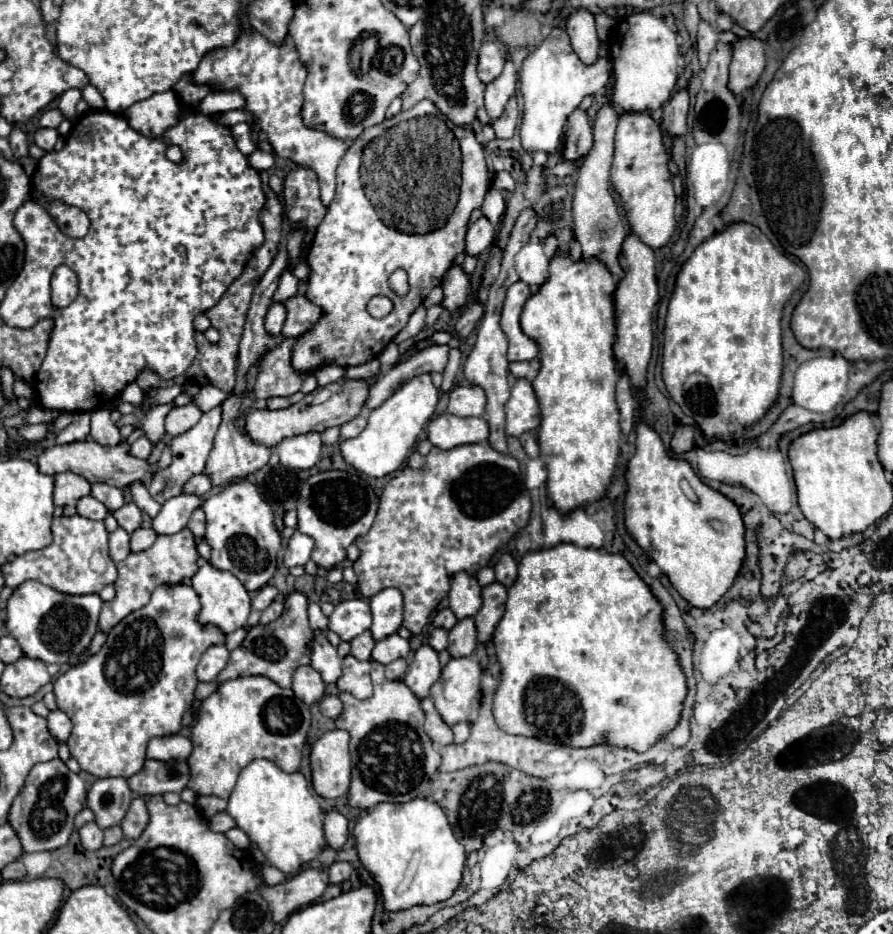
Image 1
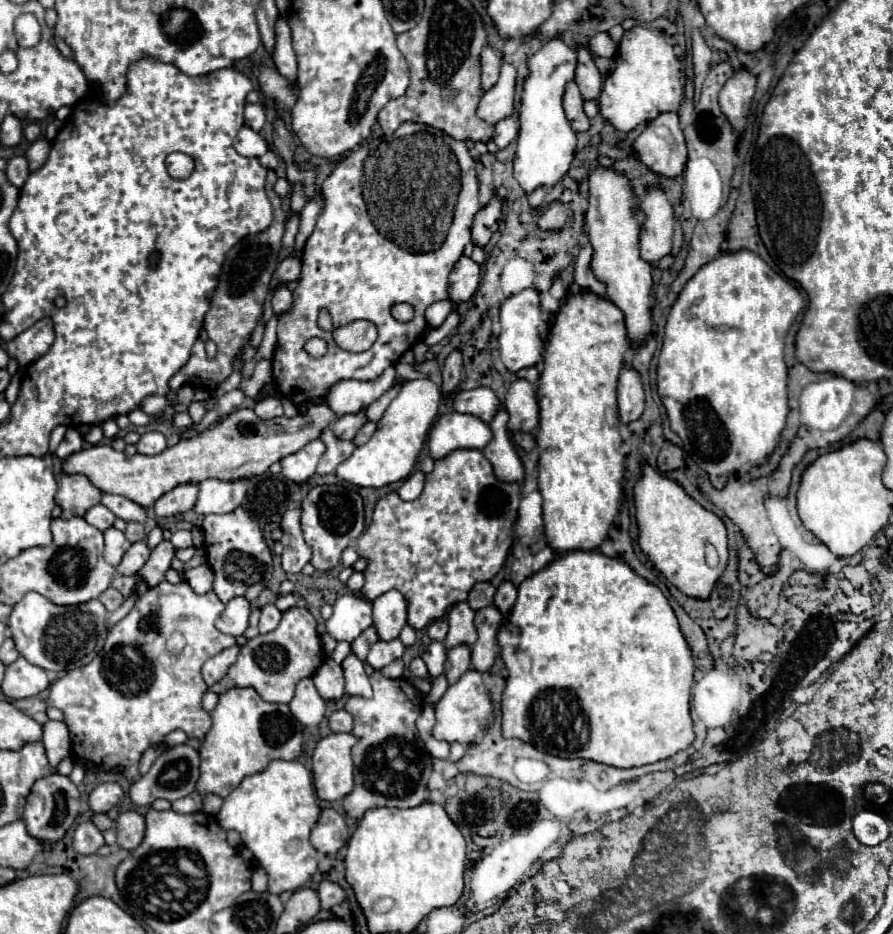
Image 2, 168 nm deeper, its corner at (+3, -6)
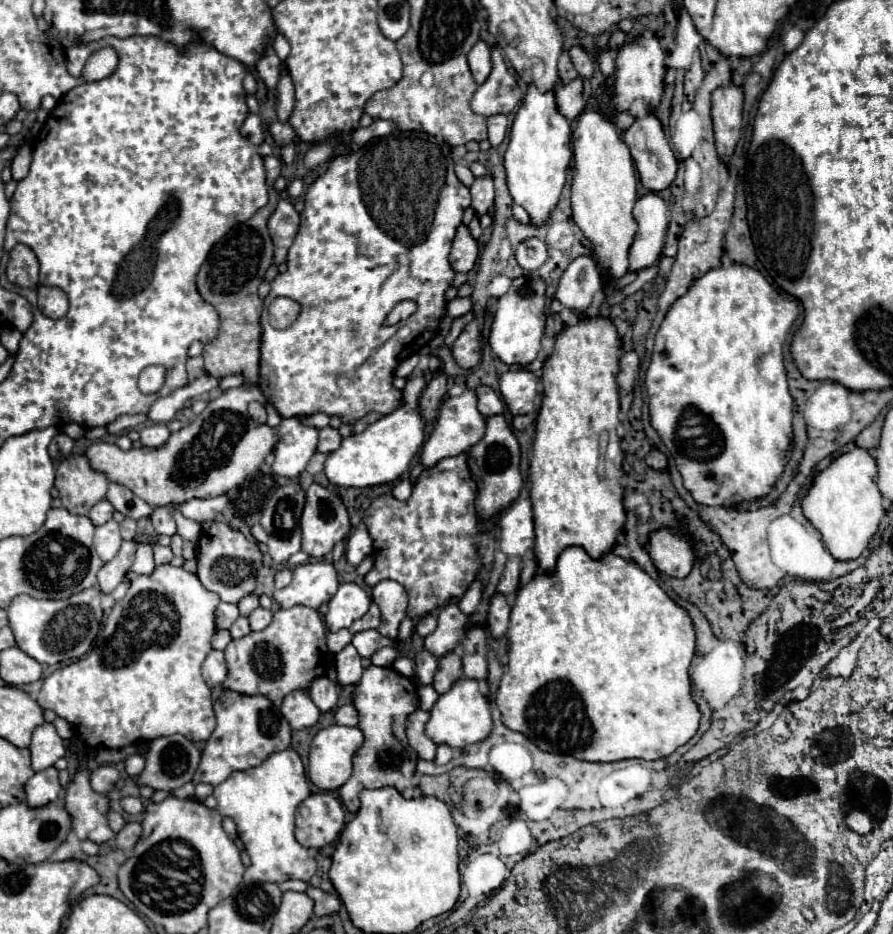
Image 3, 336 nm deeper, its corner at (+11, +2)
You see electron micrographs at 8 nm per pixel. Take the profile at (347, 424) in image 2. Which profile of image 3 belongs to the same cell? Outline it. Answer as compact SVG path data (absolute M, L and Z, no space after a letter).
M322 428L320 430L320 440L318 440L318 446L316 446L316 452L322 452L322 454L330 454L334 450L340 448L340 434L338 430L334 428Z

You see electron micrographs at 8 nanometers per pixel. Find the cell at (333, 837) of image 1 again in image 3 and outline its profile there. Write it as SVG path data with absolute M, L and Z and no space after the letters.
M310 794L296 810L294 836L304 848L332 844L344 828L342 804L330 794Z

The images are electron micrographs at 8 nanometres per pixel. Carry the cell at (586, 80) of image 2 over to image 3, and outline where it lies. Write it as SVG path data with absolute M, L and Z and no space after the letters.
M576 78L568 82L566 86L560 86L554 92L554 98L556 98L556 106L560 114L568 120L574 120L586 106L584 96L582 96L582 78Z

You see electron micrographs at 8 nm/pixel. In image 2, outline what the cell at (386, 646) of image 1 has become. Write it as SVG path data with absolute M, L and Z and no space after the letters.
M398 638L390 640L390 642L378 640L378 642L370 648L366 662L368 662L372 668L382 670L382 668L384 668L386 664L390 664L392 660L402 658L402 654L404 654L404 644L402 644Z

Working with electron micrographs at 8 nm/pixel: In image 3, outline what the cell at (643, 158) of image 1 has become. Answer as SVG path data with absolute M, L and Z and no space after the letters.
M650 192L638 198L632 214L638 230L628 250L628 272L640 272L654 266L660 258L668 230L668 208L660 196Z

